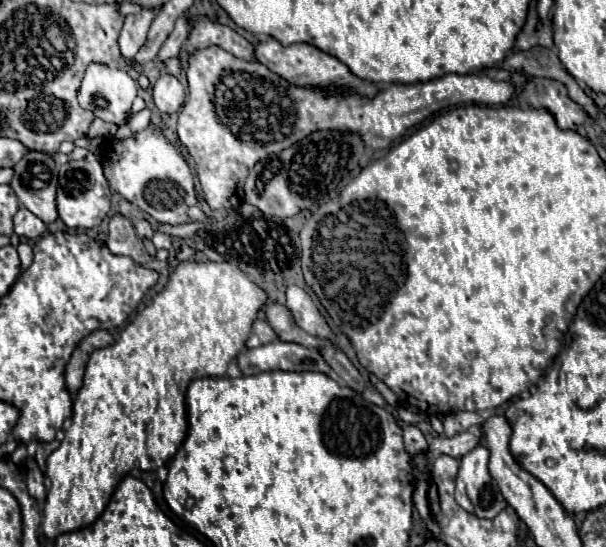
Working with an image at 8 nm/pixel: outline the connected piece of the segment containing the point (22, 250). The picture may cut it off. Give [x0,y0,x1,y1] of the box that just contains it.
[17,242,33,270]

